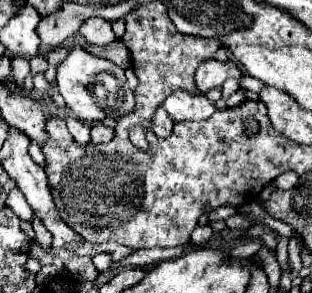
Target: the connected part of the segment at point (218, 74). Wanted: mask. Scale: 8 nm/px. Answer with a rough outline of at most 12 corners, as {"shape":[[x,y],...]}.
{"shape":[[233,60],[201,62],[195,86],[209,92],[227,78],[241,80],[243,72]]}

